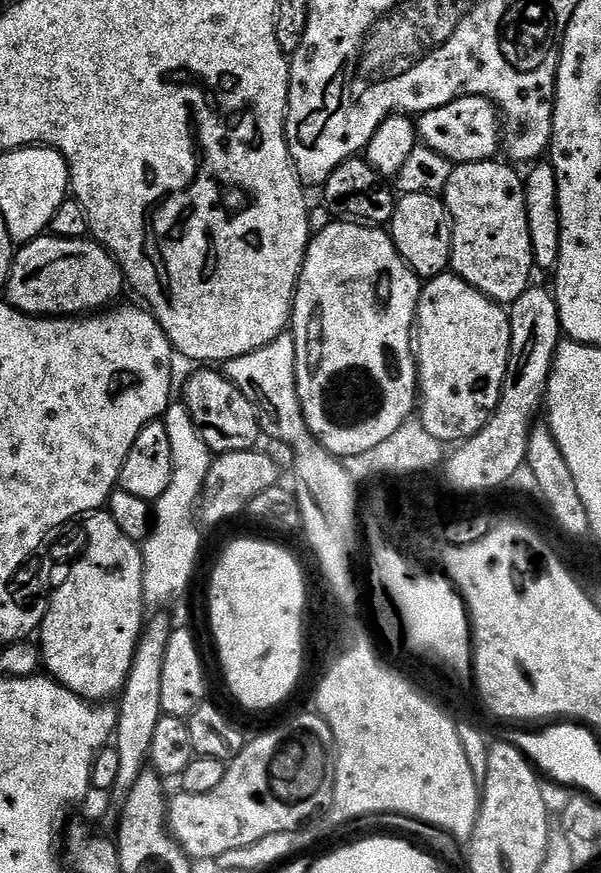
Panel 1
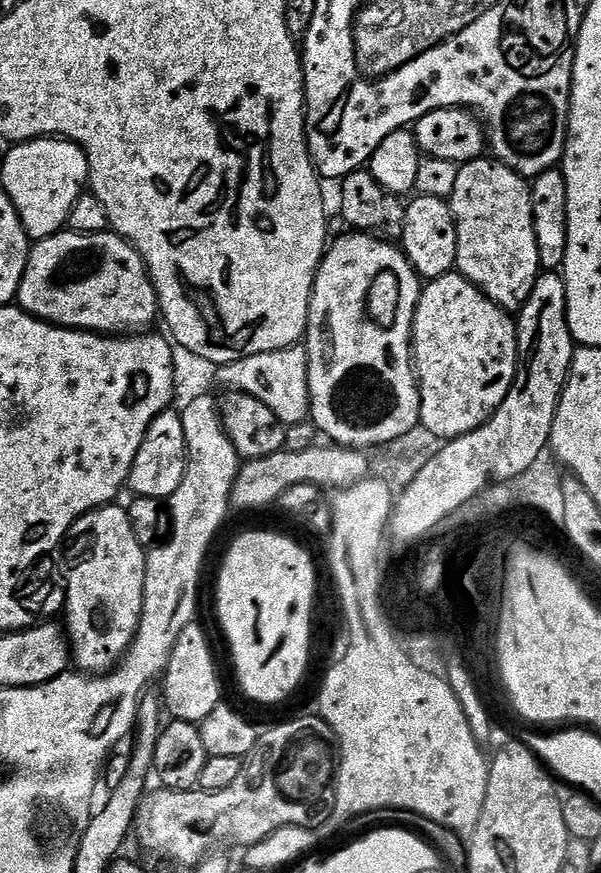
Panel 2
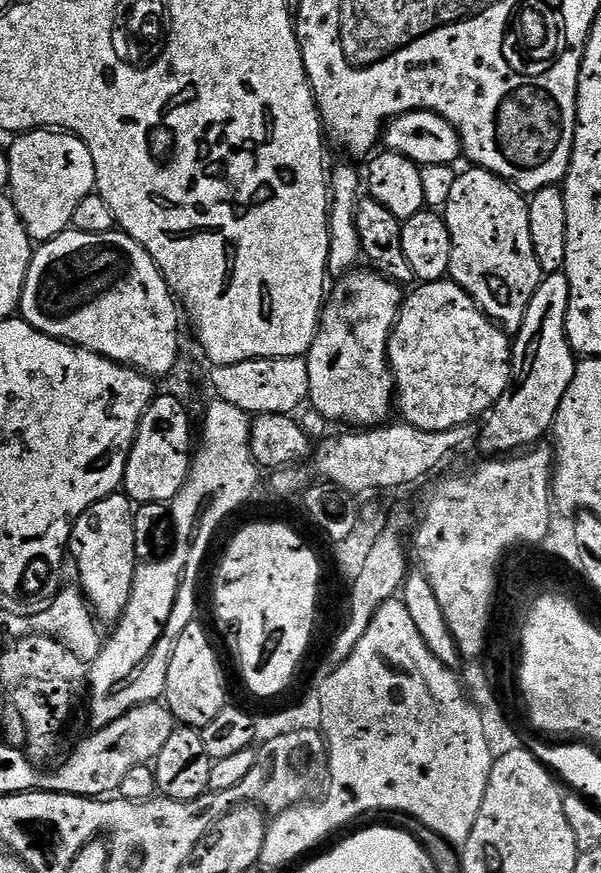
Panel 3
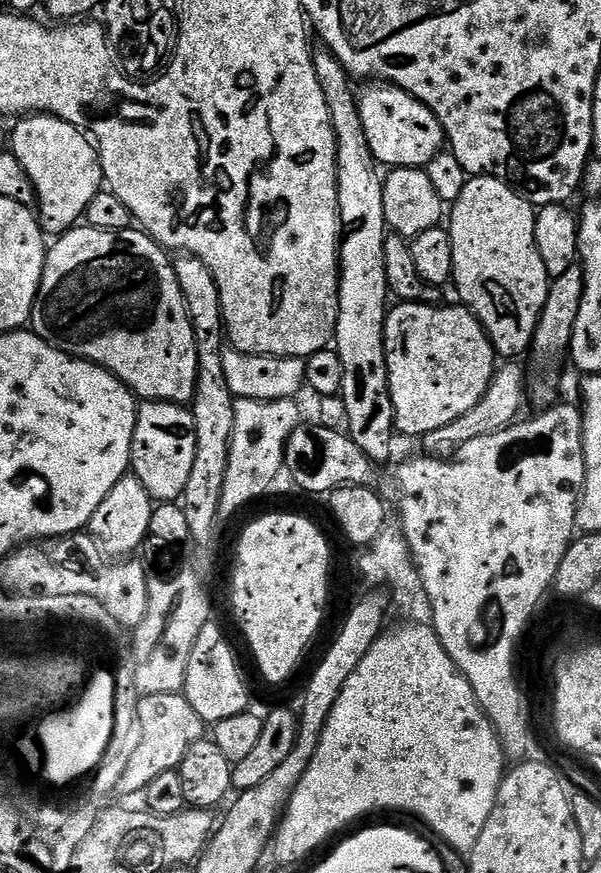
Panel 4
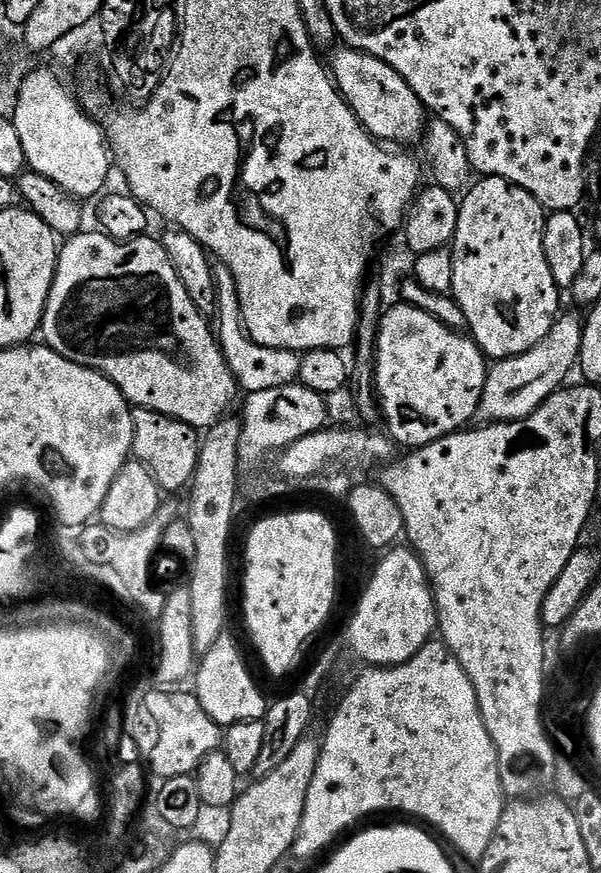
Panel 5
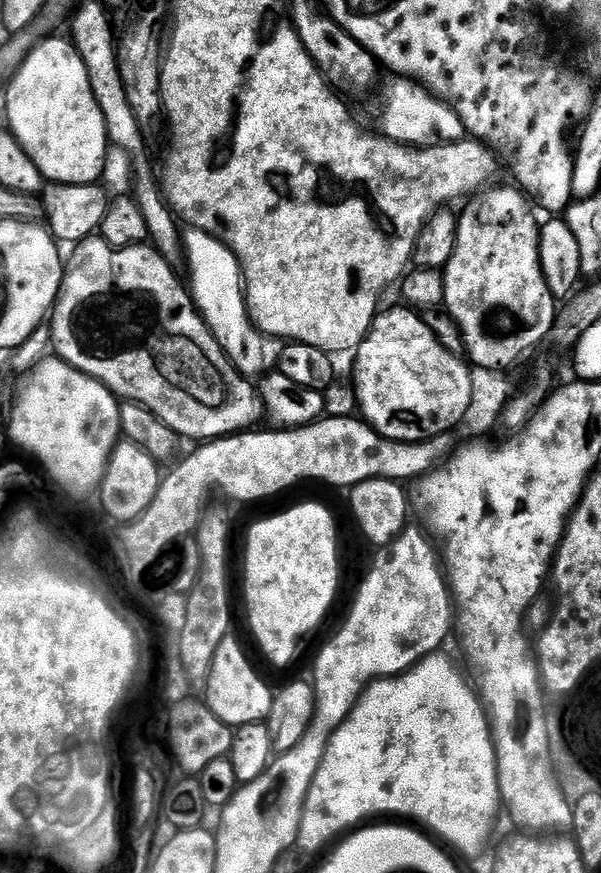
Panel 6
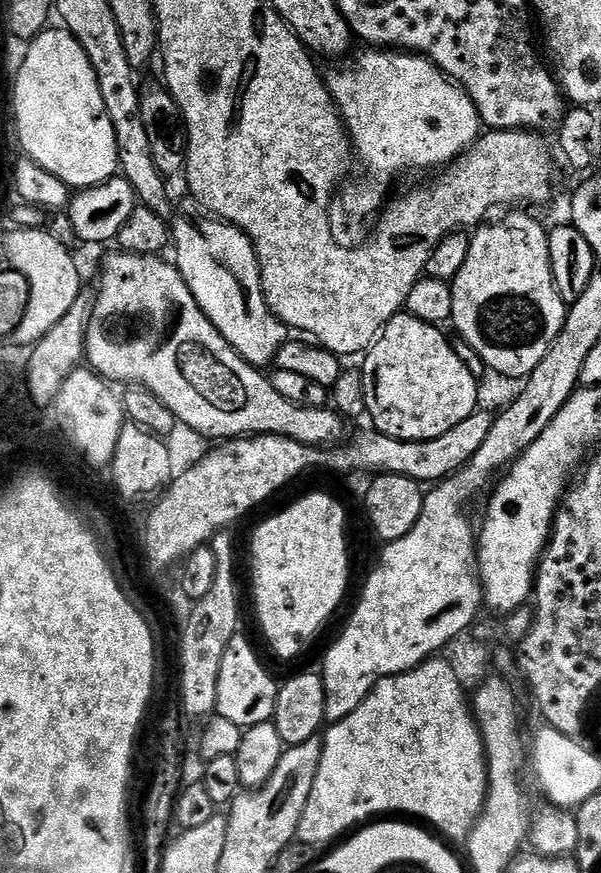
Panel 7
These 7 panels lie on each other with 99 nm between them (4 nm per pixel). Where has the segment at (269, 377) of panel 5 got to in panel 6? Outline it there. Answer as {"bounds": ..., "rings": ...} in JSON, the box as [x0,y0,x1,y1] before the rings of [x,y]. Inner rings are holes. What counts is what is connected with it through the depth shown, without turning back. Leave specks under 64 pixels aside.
{"bounds":[182,227,285,378],"rings":[[[189,227],[182,236],[186,260],[192,263],[192,284],[190,292],[194,297],[197,308],[200,309],[201,316],[208,323],[208,329],[214,334],[214,338],[222,346],[222,350],[230,358],[230,362],[243,374],[249,378],[267,377],[277,371],[280,361],[283,358],[285,341],[276,339],[275,336],[266,336],[252,322],[252,317],[248,315],[248,302],[244,295],[244,278],[240,275],[240,263],[236,261],[236,255],[224,241],[216,236],[209,235],[194,227]]]}

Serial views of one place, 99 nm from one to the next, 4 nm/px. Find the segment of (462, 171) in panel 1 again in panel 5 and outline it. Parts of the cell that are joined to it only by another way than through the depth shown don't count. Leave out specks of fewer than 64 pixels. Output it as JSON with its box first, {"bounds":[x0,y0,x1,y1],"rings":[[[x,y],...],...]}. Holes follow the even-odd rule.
{"bounds":[450,176,562,361],"rings":[[[501,176],[477,179],[459,201],[457,230],[450,243],[454,262],[451,295],[462,314],[466,314],[471,339],[475,340],[489,361],[526,354],[526,350],[538,346],[538,342],[542,342],[542,338],[550,334],[561,315],[562,290],[554,282],[550,266],[546,266],[545,219],[545,209],[541,208],[540,203],[529,192],[522,190],[517,184],[503,180]]]}

